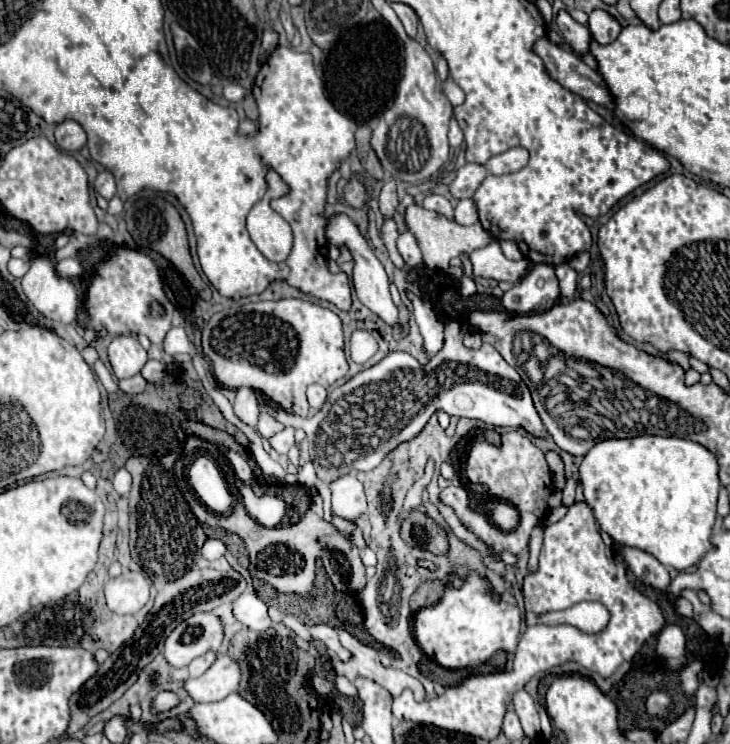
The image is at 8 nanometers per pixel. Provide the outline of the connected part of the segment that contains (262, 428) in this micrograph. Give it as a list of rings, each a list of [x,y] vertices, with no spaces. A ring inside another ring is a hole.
[[[261,411],[259,421],[257,421],[257,431],[259,431],[265,439],[271,439],[271,437],[273,437],[277,431],[281,431],[281,429],[283,429],[283,425],[281,425],[273,415]]]

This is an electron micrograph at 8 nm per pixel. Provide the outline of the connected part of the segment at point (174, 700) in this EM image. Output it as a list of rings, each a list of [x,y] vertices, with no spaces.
[[[159,691],[159,695],[151,701],[151,711],[153,715],[167,715],[171,709],[179,705],[179,701],[181,699],[173,691]]]

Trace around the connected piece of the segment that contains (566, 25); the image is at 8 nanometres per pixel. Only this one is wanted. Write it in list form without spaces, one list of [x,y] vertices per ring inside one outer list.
[[[565,11],[559,13],[559,17],[557,17],[557,27],[559,27],[563,39],[571,45],[573,53],[577,53],[577,55],[589,53],[589,51],[587,51],[587,39],[591,39],[591,33],[589,33],[587,27],[575,23],[575,21],[569,17],[569,13],[565,13]]]

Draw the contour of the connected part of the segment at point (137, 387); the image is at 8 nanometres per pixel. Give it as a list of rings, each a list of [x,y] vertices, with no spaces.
[[[135,375],[127,381],[119,381],[119,387],[125,391],[125,393],[139,393],[143,387],[147,385],[147,381],[143,379],[143,375]]]

